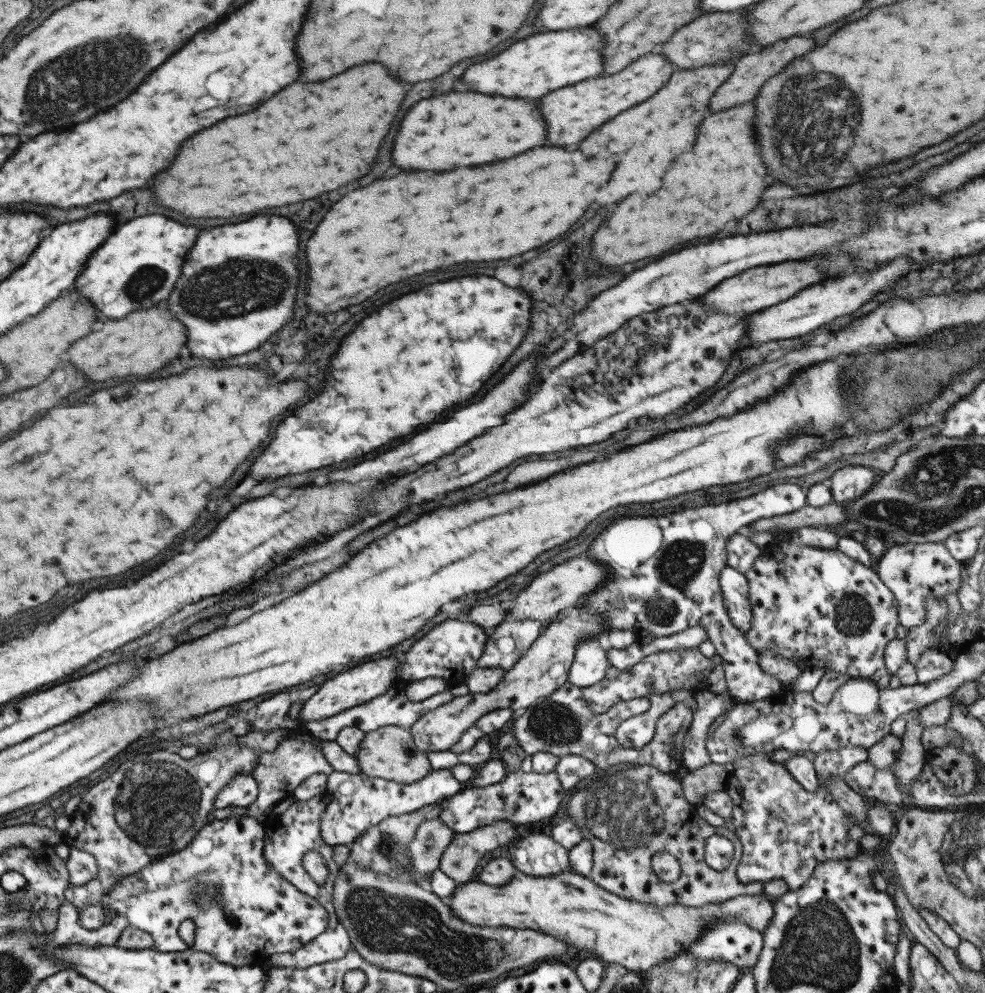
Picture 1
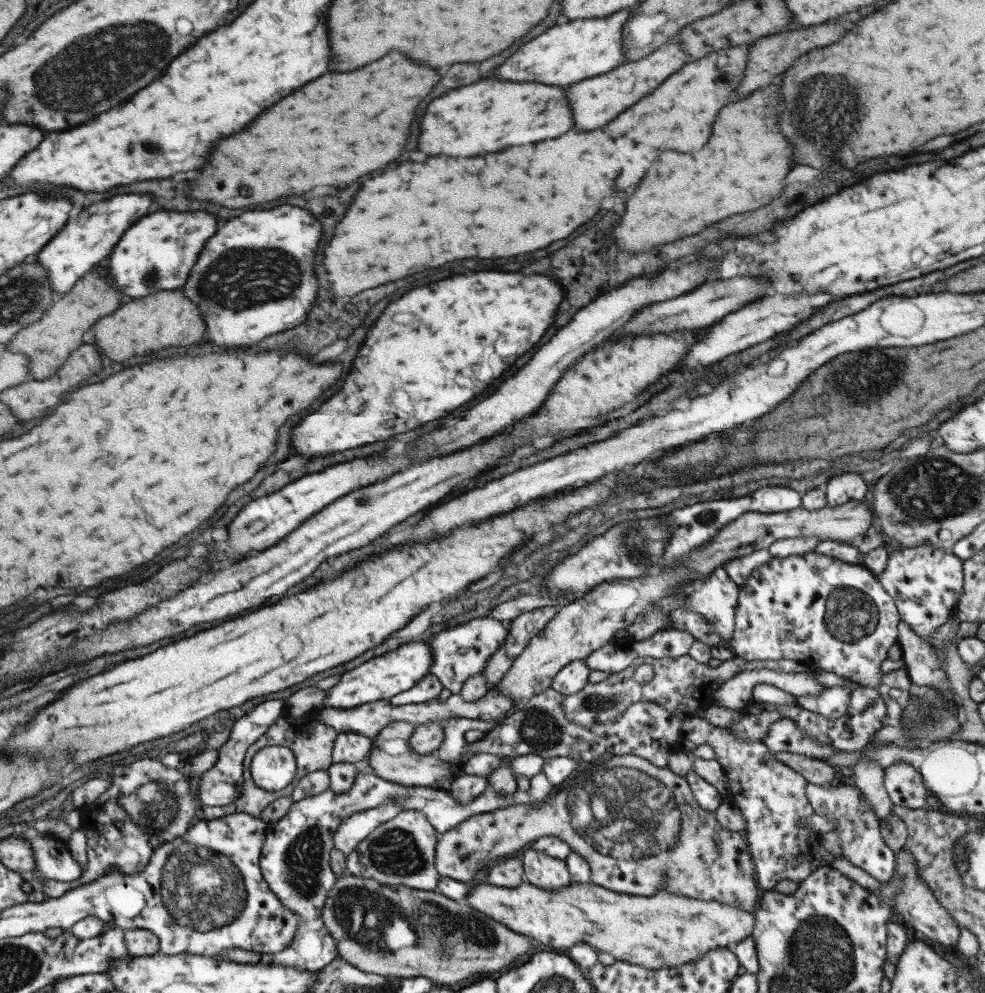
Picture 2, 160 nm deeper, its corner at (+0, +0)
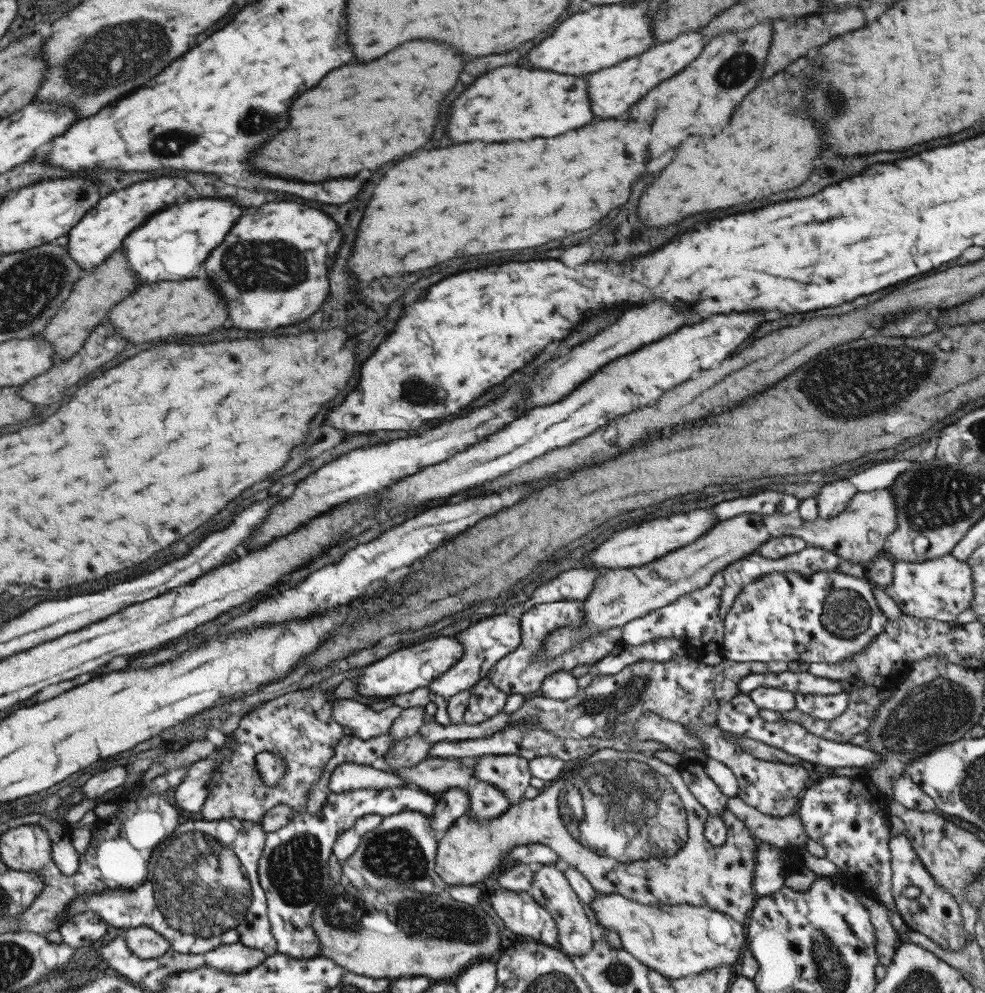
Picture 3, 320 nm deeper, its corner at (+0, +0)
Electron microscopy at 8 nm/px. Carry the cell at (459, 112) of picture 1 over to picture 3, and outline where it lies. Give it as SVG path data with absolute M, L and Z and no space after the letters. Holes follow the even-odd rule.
M501 66L493 68L487 74L479 76L453 104L451 118L447 124L447 138L459 142L501 142L501 140L529 140L529 138L549 138L561 132L579 128L593 120L587 98L587 80L547 70L527 70L519 66Z

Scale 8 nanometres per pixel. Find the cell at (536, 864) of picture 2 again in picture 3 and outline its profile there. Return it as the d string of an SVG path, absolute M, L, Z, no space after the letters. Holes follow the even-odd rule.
M539 865L533 873L533 881L526 892L539 906L547 910L555 921L557 929L557 948L568 956L583 956L591 950L595 931L587 914L587 909L579 903L577 896L569 887L561 869L553 865Z

